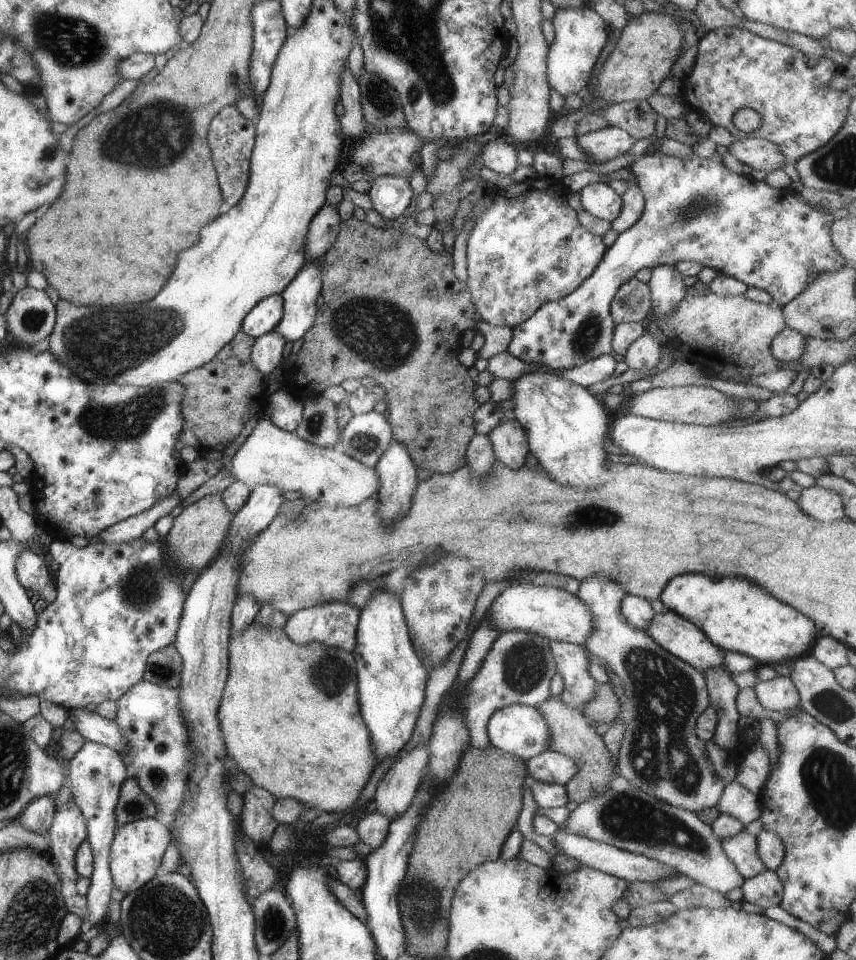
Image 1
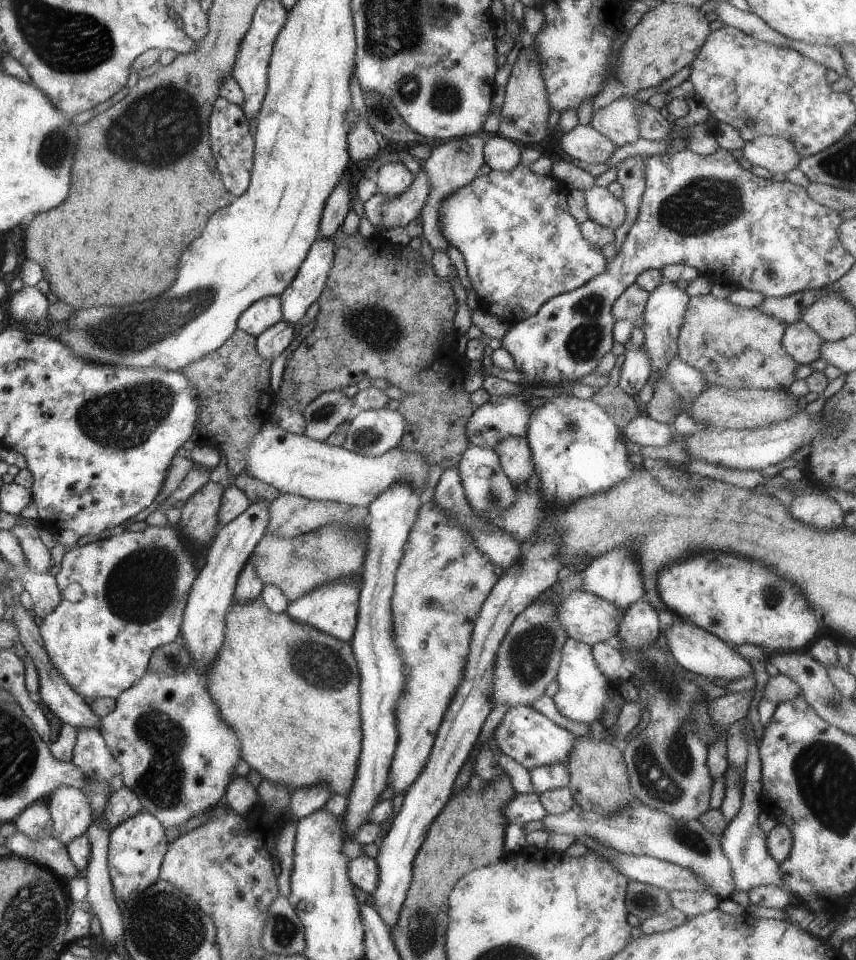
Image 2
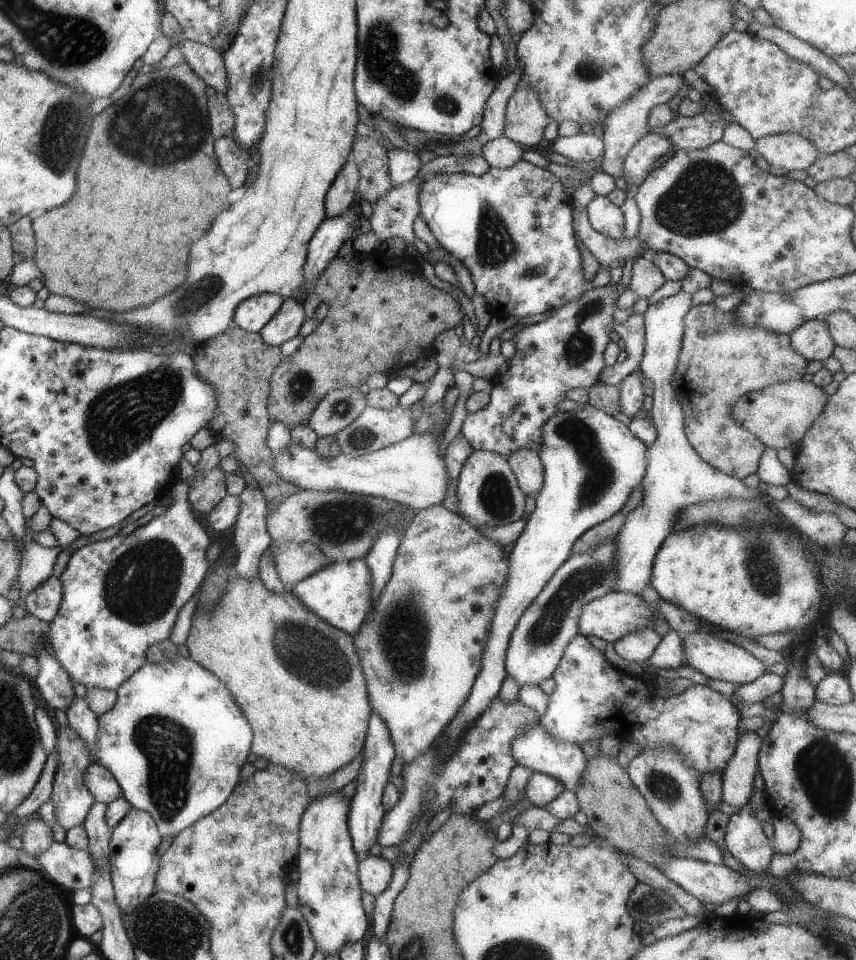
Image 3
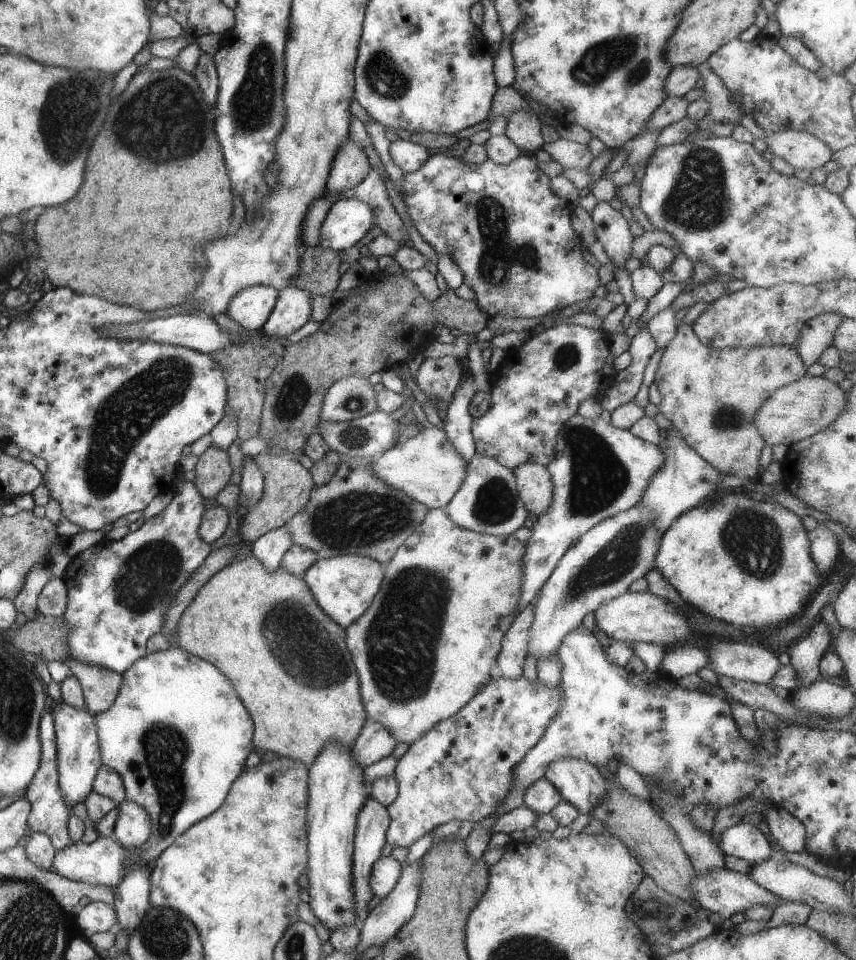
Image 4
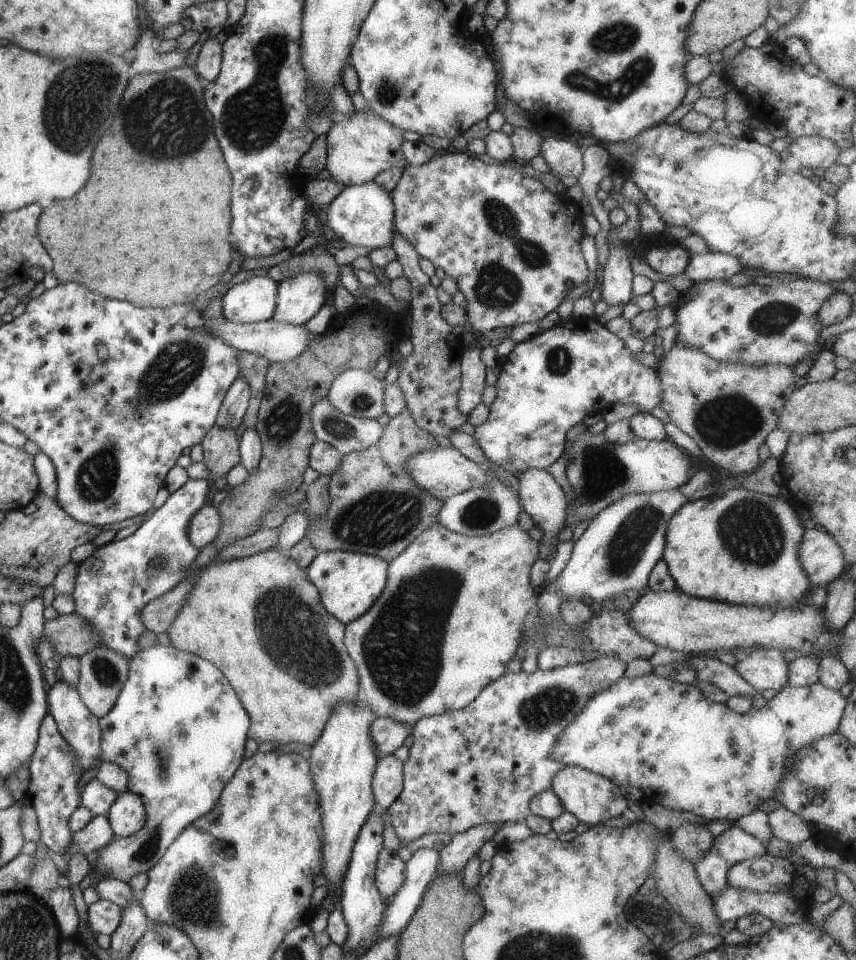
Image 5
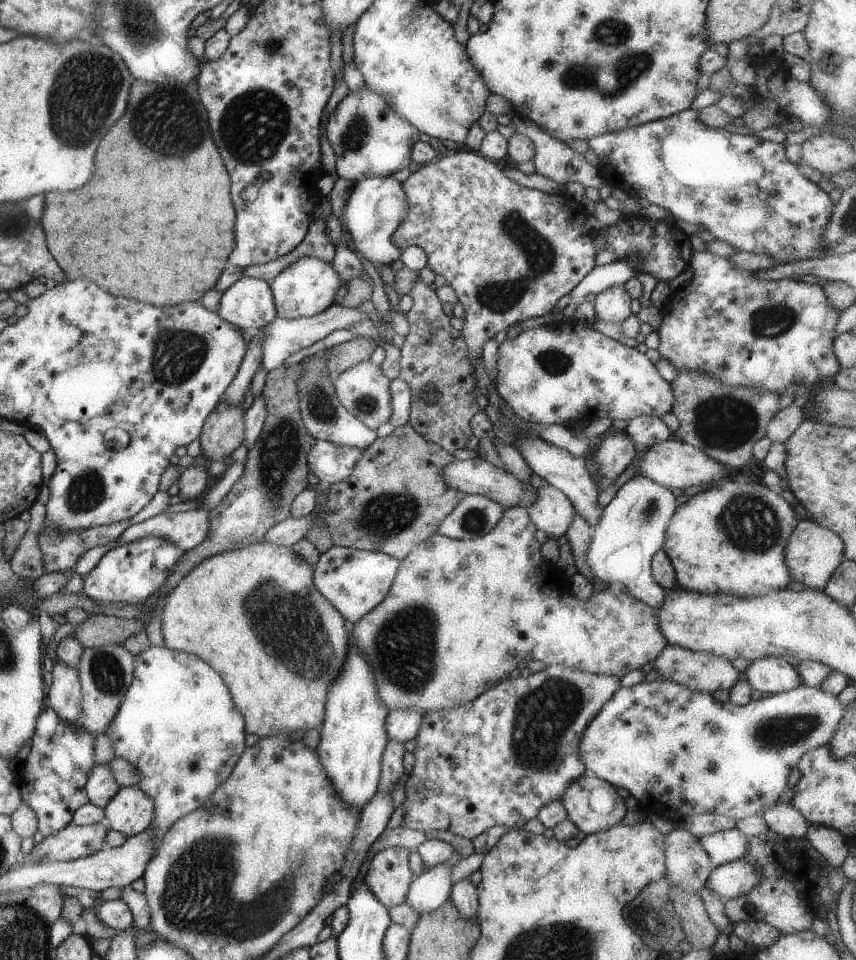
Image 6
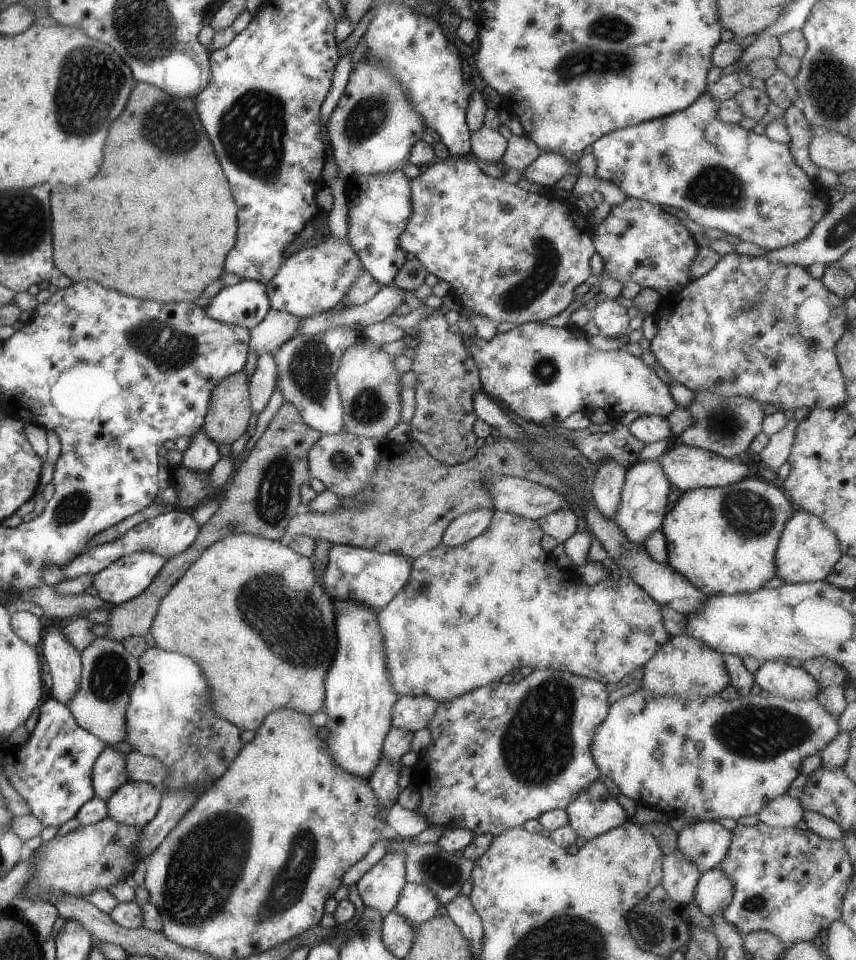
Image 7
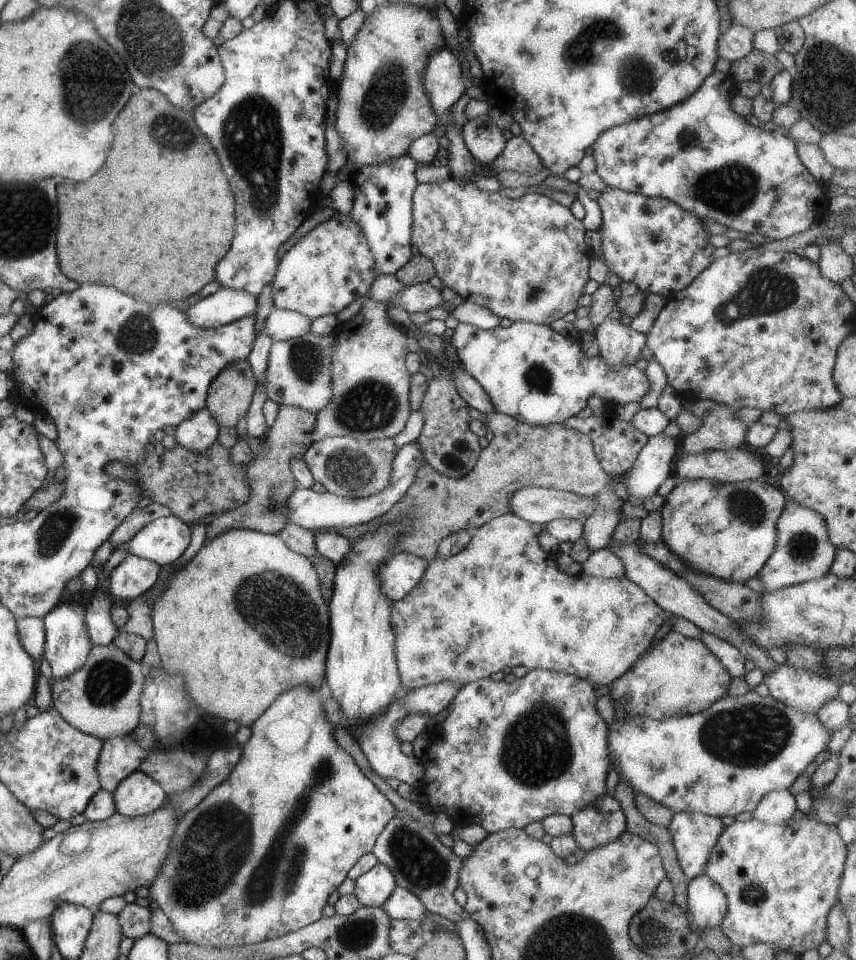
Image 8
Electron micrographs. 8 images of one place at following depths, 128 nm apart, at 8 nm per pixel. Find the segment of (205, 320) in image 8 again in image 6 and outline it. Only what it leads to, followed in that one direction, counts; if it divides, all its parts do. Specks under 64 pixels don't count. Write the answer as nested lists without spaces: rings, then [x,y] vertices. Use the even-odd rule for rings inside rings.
[[[244,276],[233,282],[222,294],[217,316],[237,329],[261,328],[275,314],[273,295],[269,283]]]

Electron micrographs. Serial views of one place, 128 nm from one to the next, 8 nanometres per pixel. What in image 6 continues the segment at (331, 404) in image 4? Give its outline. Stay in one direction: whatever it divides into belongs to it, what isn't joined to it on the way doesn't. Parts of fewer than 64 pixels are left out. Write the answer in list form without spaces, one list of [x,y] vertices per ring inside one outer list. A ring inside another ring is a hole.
[[[369,359],[357,362],[340,372],[339,376],[334,379],[333,394],[351,416],[371,430],[377,430],[381,424],[388,422],[391,416],[389,379],[382,374],[381,366]]]

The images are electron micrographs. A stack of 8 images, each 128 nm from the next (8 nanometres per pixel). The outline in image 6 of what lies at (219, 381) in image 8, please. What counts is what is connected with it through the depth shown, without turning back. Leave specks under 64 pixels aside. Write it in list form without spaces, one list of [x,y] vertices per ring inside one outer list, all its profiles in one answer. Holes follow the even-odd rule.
[[[219,398],[215,408],[203,420],[198,436],[201,453],[212,461],[223,461],[226,456],[230,456],[242,444],[243,415],[241,403],[227,406],[223,398]]]

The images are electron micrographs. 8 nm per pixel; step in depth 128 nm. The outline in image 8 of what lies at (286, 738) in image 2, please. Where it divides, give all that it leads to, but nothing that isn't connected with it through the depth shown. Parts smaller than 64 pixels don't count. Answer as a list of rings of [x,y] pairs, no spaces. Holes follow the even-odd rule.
[[[231,529],[215,536],[209,542],[204,542],[194,557],[173,571],[166,580],[161,592],[152,602],[151,624],[157,654],[165,672],[175,674],[181,681],[187,682],[185,692],[203,716],[208,715],[219,721],[233,720],[239,726],[250,727],[281,692],[287,692],[293,686],[307,686],[313,690],[319,688],[325,679],[324,662],[330,638],[328,605],[321,596],[318,576],[312,561],[289,550],[277,533],[265,534],[247,529]]]

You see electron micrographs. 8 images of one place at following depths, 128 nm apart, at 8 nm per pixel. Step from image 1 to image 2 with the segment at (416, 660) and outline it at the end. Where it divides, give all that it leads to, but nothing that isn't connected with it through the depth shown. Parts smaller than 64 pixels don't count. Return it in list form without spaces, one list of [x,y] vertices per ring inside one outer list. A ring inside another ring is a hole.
[[[391,484],[385,492],[381,492],[373,502],[370,502],[366,508],[369,512],[367,520],[369,540],[367,540],[367,554],[363,556],[363,570],[360,578],[360,591],[357,603],[357,620],[355,623],[354,633],[350,640],[353,658],[357,662],[359,670],[359,712],[361,720],[361,746],[355,780],[351,784],[351,790],[347,796],[347,806],[343,816],[345,833],[350,837],[355,830],[359,830],[361,824],[367,823],[367,816],[378,803],[379,794],[387,787],[387,772],[394,755],[395,745],[397,744],[397,720],[395,720],[395,706],[397,700],[403,694],[405,688],[405,674],[403,674],[403,660],[397,652],[395,638],[393,638],[393,626],[391,626],[391,594],[393,594],[393,584],[395,582],[395,570],[399,564],[401,554],[403,554],[403,545],[407,541],[408,532],[416,520],[416,514],[423,503],[424,496],[417,492],[415,486],[411,484]]]

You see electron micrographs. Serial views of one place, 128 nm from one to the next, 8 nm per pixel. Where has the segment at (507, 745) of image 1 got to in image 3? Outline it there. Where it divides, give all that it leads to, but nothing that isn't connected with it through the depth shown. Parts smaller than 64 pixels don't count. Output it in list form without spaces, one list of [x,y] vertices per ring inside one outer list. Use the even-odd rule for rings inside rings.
[[[537,721],[537,724],[523,729],[523,734],[517,736],[517,738],[511,742],[509,752],[511,752],[513,760],[515,760],[519,766],[525,766],[525,768],[529,768],[533,773],[538,772],[545,774],[545,776],[551,776],[551,778],[557,778],[563,785],[563,788],[570,790],[572,793],[579,788],[583,770],[585,770],[585,766],[587,766],[587,762],[580,748],[577,748],[575,744],[571,744],[570,742],[561,742],[561,740],[553,738],[551,734],[547,734],[547,732],[539,726],[539,721]]]

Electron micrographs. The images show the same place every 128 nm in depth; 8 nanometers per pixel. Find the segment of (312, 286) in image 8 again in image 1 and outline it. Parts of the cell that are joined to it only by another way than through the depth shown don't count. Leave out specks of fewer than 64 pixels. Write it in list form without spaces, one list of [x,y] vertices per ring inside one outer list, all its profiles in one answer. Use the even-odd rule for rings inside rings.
[[[274,332],[263,334],[254,340],[250,349],[252,366],[262,375],[270,374],[283,358],[286,341]]]

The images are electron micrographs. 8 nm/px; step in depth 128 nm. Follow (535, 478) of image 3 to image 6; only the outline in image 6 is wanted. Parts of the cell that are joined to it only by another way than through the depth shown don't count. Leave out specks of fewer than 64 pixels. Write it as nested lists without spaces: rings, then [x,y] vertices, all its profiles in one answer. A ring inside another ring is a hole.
[[[550,484],[535,489],[535,500],[526,511],[531,524],[553,538],[563,536],[575,516],[571,501]]]

